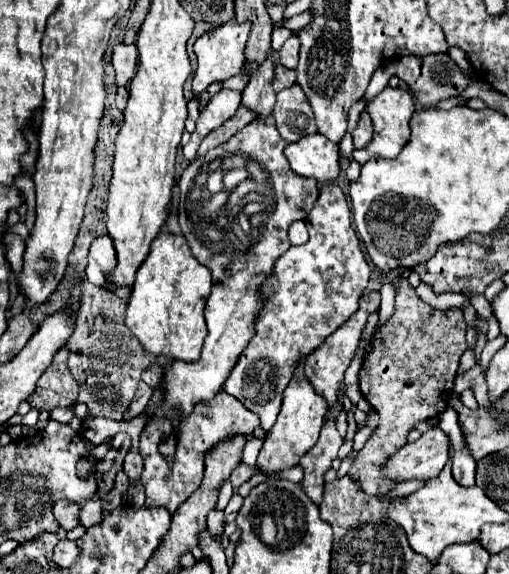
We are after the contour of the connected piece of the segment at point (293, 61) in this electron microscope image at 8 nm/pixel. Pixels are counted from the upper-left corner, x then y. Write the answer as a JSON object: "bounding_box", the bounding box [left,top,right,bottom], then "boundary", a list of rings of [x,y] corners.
{"bounding_box":[280,34,300,68],"boundary":[[[292,34],[286,42],[284,42],[284,46],[280,48],[280,64],[282,66],[286,66],[286,68],[296,68],[296,64],[298,64],[298,48],[300,48],[300,42],[298,42],[298,36],[296,34]]]}

